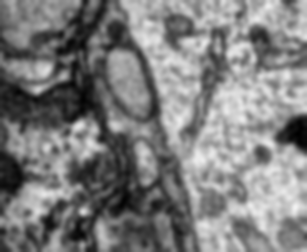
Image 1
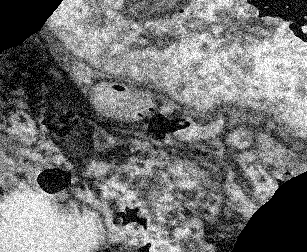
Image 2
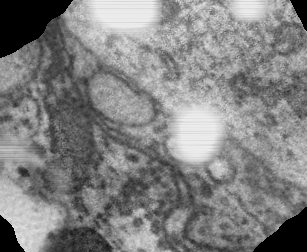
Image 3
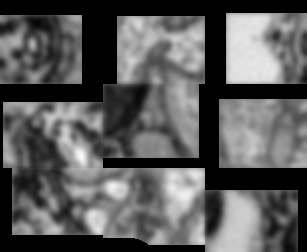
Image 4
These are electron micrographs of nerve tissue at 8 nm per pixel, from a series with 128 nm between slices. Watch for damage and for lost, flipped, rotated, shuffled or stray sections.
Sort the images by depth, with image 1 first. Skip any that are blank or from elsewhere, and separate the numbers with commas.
1, 3, 2, 4

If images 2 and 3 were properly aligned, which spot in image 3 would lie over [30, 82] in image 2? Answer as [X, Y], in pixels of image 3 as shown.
[43, 54]

